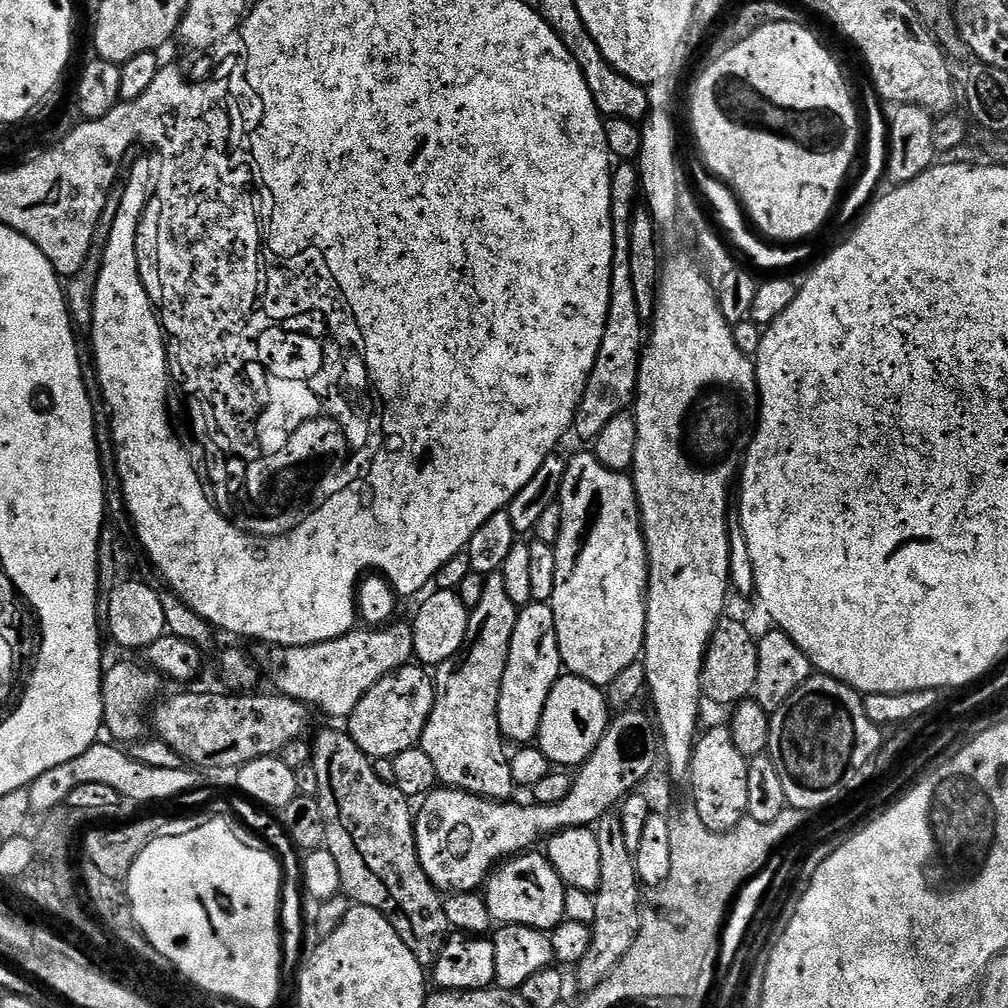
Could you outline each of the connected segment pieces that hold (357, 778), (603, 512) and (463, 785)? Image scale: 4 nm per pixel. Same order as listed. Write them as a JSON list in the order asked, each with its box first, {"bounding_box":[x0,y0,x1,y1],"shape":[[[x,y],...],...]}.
[{"bounding_box":[310,728,450,970],"shape":[[[324,728],[316,737],[314,736],[310,740],[312,745],[312,765],[314,766],[314,771],[318,774],[318,782],[320,783],[318,799],[322,806],[322,814],[326,818],[326,834],[328,835],[326,851],[334,854],[334,862],[338,862],[338,874],[340,875],[340,886],[343,895],[347,896],[353,905],[361,904],[382,913],[390,922],[390,926],[394,926],[394,930],[398,930],[398,938],[402,938],[402,942],[406,942],[406,947],[410,949],[410,954],[414,954],[414,958],[418,958],[418,962],[423,968],[426,970],[431,969],[432,965],[438,962],[438,958],[442,954],[444,943],[447,942],[450,935],[450,925],[446,918],[446,910],[444,909],[445,897],[442,895],[440,889],[432,885],[430,878],[426,874],[426,870],[422,870],[422,862],[418,858],[418,850],[416,849],[416,818],[413,801],[406,794],[402,794],[402,790],[398,790],[395,784],[382,782],[382,778],[378,778],[378,774],[374,774],[372,760],[353,742],[352,737],[348,735],[347,731],[340,729],[339,732],[336,728]]]},{"bounding_box":[550,452,648,689],"shape":[[[580,452],[576,457],[571,457],[568,460],[568,469],[566,470],[566,478],[562,482],[562,490],[560,491],[560,499],[558,501],[560,509],[562,510],[562,530],[558,534],[558,542],[554,545],[556,549],[556,569],[554,570],[554,594],[550,601],[552,609],[554,610],[554,626],[558,630],[558,650],[560,651],[561,665],[571,675],[582,678],[586,682],[595,684],[597,688],[607,689],[610,682],[614,682],[614,678],[618,678],[618,674],[622,674],[622,670],[626,670],[631,664],[637,663],[641,659],[644,651],[644,631],[646,630],[646,622],[648,621],[648,548],[644,545],[644,530],[640,522],[640,503],[636,501],[636,488],[632,484],[631,479],[625,473],[611,472],[606,466],[602,466],[602,462],[598,462],[598,458],[591,452]]]},{"bounding_box":[419,572,518,802],"shape":[[[491,572],[482,602],[471,609],[462,650],[435,669],[436,705],[419,743],[434,761],[441,785],[501,802],[509,801],[516,791],[510,756],[504,753],[506,741],[498,726],[498,698],[517,622],[518,609],[506,594],[502,574]]]}]

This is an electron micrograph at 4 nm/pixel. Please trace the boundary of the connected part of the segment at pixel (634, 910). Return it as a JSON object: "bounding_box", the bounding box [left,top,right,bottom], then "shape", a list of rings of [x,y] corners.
{"bounding_box":[575,811,642,993],"shape":[[[619,811],[607,812],[597,824],[594,831],[598,838],[598,850],[602,853],[602,878],[596,889],[596,921],[590,925],[592,941],[586,958],[575,965],[576,984],[581,993],[593,992],[602,981],[622,962],[622,958],[634,946],[640,929],[640,892],[642,885],[636,873],[636,857],[626,846],[626,833],[622,826]]]}

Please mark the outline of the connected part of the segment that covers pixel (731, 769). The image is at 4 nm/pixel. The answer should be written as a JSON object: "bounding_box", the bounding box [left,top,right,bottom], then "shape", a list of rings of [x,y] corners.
{"bounding_box":[687,727,750,832],"shape":[[[731,727],[712,728],[706,732],[696,741],[688,771],[687,783],[692,784],[690,804],[696,809],[698,818],[702,818],[702,826],[711,832],[734,832],[748,814],[746,798],[750,790],[746,787],[746,774],[749,757],[742,755],[732,741]]]}

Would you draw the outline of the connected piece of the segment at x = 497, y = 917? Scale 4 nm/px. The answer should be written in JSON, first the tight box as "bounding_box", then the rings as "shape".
{"bounding_box":[483,850,566,933],"shape":[[[529,850],[503,861],[493,871],[486,881],[488,892],[483,893],[483,898],[497,925],[517,924],[551,933],[553,928],[563,924],[566,919],[565,887],[563,878],[558,874],[558,870],[554,870],[547,855],[540,850]]]}

